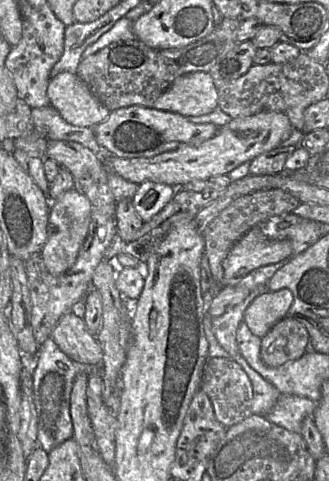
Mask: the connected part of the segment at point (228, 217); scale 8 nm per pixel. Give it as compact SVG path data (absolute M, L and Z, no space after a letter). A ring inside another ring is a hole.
M265 189L255 191L250 194L240 196L222 210L214 218L203 232L205 241L204 254L207 256L210 272L216 287L222 286L223 280L223 261L228 255L232 246L252 227L261 222L274 222L281 215L291 213L301 202L289 192L281 189Z

